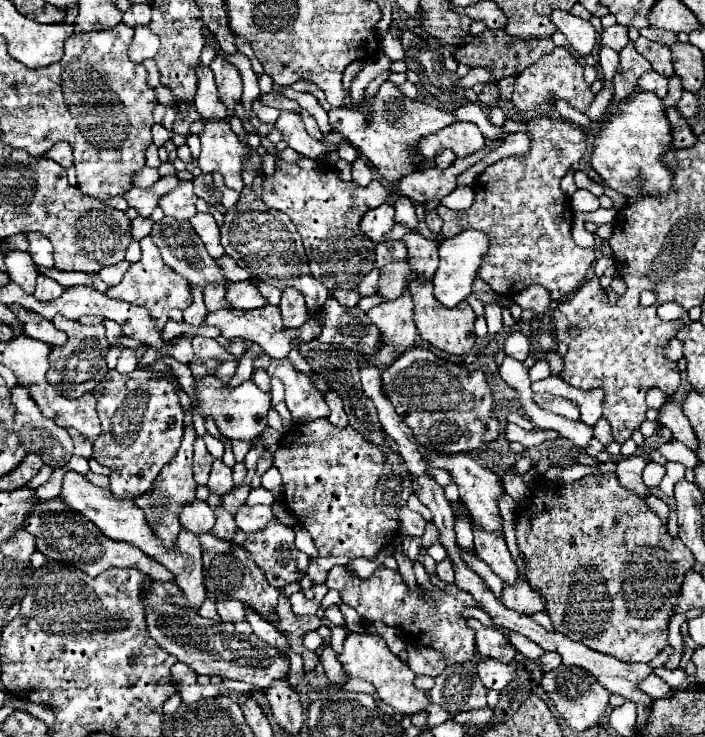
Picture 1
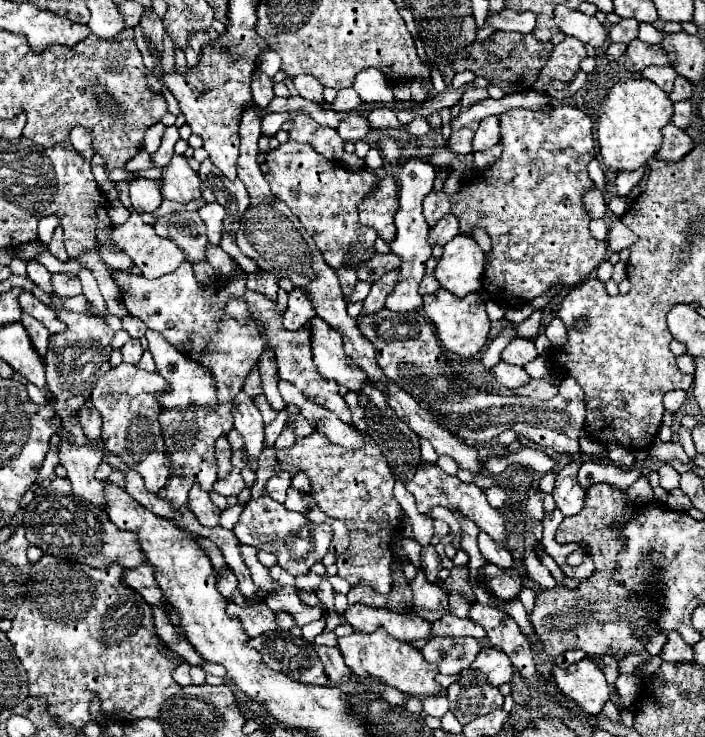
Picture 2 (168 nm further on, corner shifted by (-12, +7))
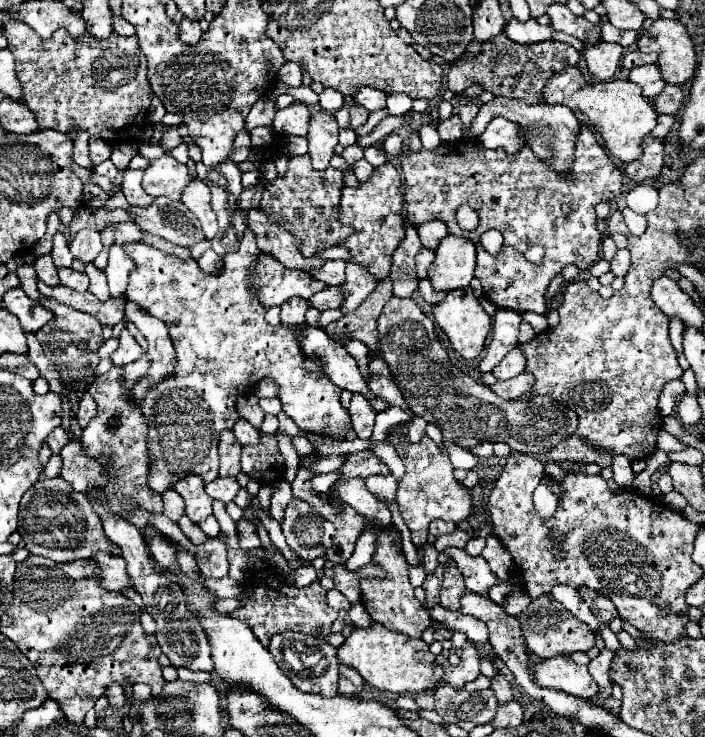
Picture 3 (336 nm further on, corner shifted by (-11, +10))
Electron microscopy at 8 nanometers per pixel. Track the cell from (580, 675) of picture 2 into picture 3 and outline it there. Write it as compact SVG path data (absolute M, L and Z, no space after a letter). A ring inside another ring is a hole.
M555 656L535 666L535 680L543 688L561 690L571 696L591 700L597 694L597 682L591 678L587 666L577 666L569 656Z

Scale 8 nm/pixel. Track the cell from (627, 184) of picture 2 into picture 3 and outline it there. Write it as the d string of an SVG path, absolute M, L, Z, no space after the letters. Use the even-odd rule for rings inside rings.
M649 134L647 138L643 138L643 156L627 164L625 172L633 182L647 182L659 176L663 160L665 160L665 140Z

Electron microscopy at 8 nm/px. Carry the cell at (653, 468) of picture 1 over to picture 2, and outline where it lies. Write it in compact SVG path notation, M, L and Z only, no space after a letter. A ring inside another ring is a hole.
M664 463L664 465L658 469L658 475L660 475L660 487L662 487L662 489L672 491L672 489L678 487L680 475L678 475L678 471L676 471L672 465Z

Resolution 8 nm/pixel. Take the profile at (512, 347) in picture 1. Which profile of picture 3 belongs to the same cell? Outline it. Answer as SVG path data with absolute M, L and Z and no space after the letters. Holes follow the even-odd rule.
M515 346L513 350L509 350L509 354L493 368L493 374L499 380L507 380L507 378L515 378L517 374L525 372L527 366L527 358L523 354L523 350L519 346Z

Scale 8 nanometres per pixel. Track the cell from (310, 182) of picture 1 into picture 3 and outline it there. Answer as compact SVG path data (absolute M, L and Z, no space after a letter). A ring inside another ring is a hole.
M309 154L291 156L285 176L277 178L277 182L273 182L273 184L267 184L265 192L263 192L263 184L243 190L239 200L241 200L245 214L249 208L259 206L259 200L261 200L261 208L267 214L275 214L277 218L281 218L285 222L285 228L297 236L297 240L301 242L299 250L303 252L303 256L313 256L321 250L327 250L327 248L343 242L347 236L355 234L355 230L351 230L351 226L339 222L339 206L341 206L339 202L341 202L341 190L345 186L343 178L345 178L345 172L335 170L331 166L327 170L315 172L315 168L311 166ZM313 180L315 180L315 184L313 184ZM313 186L315 186L315 190L313 190ZM261 192L263 192L263 198L261 198Z

